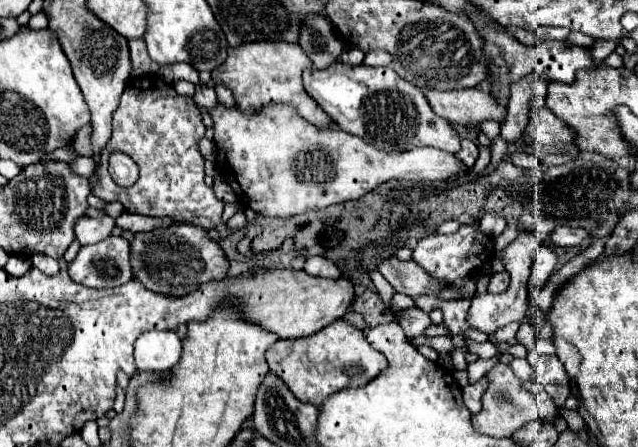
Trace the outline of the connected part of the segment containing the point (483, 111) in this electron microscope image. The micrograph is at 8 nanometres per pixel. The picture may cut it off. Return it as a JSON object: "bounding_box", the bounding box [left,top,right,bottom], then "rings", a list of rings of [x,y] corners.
{"bounding_box":[422,89,506,125],"rings":[[[422,89],[432,111],[450,123],[480,125],[486,119],[504,123],[506,109],[496,103],[496,99],[480,89],[460,89],[460,91],[436,91]]]}

